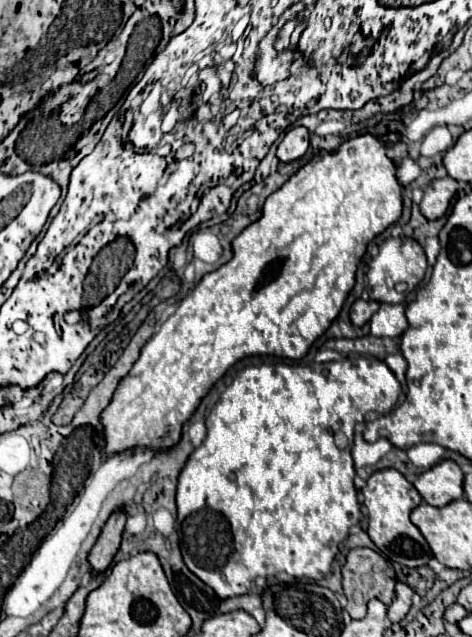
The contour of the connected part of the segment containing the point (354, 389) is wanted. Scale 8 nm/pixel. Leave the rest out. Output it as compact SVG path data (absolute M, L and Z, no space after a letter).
M345 358L339 362L325 362L325 364L295 364L285 363L277 366L251 366L241 370L237 378L223 392L223 398L211 414L207 416L207 438L205 442L189 456L181 476L179 486L176 489L177 506L177 532L181 536L181 548L185 566L207 586L215 590L219 598L231 598L247 594L251 588L251 582L259 576L268 576L268 584L287 584L294 586L296 583L317 582L325 574L331 572L331 562L335 554L339 552L339 542L343 542L349 536L349 528L358 524L361 518L361 504L357 498L357 489L353 486L355 468L349 448L339 449L335 444L335 434L340 432L353 436L353 428L357 422L363 422L367 412L377 410L379 414L389 412L399 398L401 384L395 378L395 374L387 368L385 362L377 358Z

